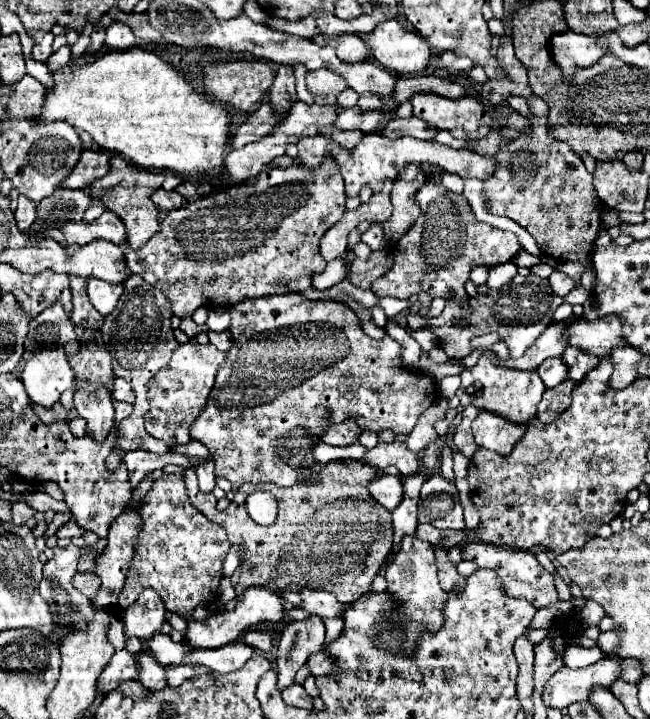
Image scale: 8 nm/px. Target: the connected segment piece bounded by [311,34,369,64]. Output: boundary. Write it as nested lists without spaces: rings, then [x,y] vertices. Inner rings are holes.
[[[341,36],[341,38],[311,38],[315,44],[319,46],[333,46],[339,60],[347,62],[347,64],[355,64],[355,62],[363,62],[369,58],[369,50],[365,46],[365,42],[359,36]]]

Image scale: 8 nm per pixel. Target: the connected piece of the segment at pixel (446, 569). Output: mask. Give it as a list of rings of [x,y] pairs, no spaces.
[[[435,546],[433,550],[435,550],[435,556],[437,556],[437,568],[439,568],[437,574],[439,574],[439,584],[443,586],[443,590],[445,592],[459,592],[459,590],[463,590],[467,578],[457,572],[457,566],[453,562],[449,562],[447,548]]]

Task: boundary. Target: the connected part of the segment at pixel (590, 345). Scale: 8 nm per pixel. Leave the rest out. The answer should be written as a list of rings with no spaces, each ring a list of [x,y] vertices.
[[[605,316],[593,322],[579,318],[571,324],[569,336],[563,336],[567,346],[575,346],[585,354],[597,356],[599,360],[609,354],[613,346],[625,346],[627,342],[621,336],[621,320],[617,316]]]

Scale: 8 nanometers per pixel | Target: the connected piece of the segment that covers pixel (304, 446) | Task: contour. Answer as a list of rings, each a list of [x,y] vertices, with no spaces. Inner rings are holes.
[[[299,426],[277,442],[277,450],[285,452],[283,458],[293,468],[299,468],[303,462],[315,468],[321,478],[319,486],[305,486],[301,482],[291,488],[277,484],[243,484],[225,510],[217,510],[213,494],[199,492],[195,470],[187,468],[185,486],[189,490],[191,504],[211,522],[221,524],[231,542],[245,544],[245,564],[235,586],[237,594],[251,586],[267,586],[267,590],[277,596],[283,592],[301,592],[311,588],[331,592],[339,602],[351,604],[369,592],[373,576],[379,574],[379,568],[389,558],[393,546],[391,512],[379,506],[367,492],[363,496],[359,494],[357,506],[345,506],[347,494],[343,492],[343,488],[367,488],[369,482],[383,474],[383,470],[375,470],[375,466],[367,466],[359,460],[331,460],[327,464],[313,462],[315,444],[317,440],[311,442],[309,430]],[[255,490],[267,490],[277,496],[279,516],[273,526],[259,526],[249,518],[245,500],[247,492]]]

